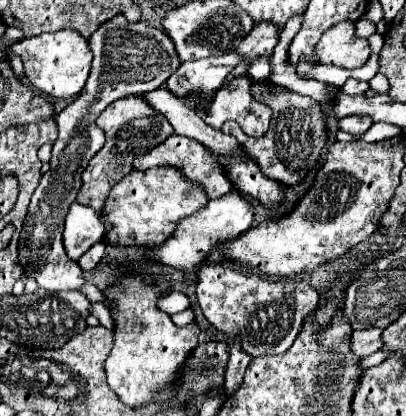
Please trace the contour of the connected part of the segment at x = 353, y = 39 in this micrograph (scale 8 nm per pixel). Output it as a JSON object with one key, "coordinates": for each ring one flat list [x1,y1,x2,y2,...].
{"coordinates":[[340,22,322,34,320,44,314,48,314,56,322,64,354,70,370,58,370,48,368,40,354,34,354,22]]}

